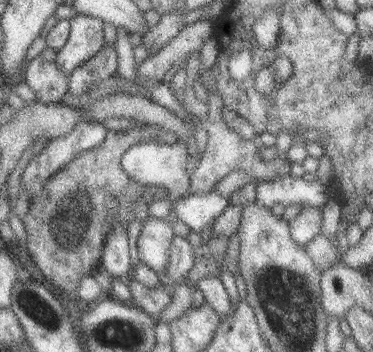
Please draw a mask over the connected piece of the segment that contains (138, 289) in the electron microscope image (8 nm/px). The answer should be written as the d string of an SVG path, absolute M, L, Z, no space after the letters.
M129 277L125 279L125 282L130 292L129 301L140 311L147 313L154 319L166 309L170 297L172 297L173 285L167 282L152 289L136 283Z

